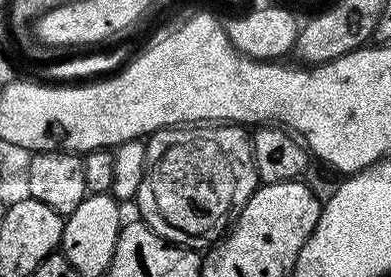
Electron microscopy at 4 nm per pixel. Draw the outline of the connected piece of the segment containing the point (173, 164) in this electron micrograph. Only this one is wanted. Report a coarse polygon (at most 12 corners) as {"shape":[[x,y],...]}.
{"shape":[[241,125],[164,127],[135,206],[178,247],[220,243],[259,186]]}

